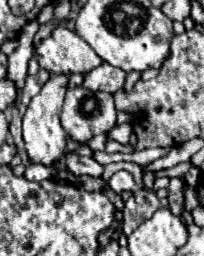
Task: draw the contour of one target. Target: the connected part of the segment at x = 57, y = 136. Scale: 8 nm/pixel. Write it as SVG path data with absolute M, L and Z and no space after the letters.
M64 74L52 76L42 86L42 90L30 100L30 106L26 108L24 122L22 122L22 136L24 136L24 144L26 144L26 152L30 156L30 162L34 162L34 164L52 166L64 156L68 134L60 126L60 110L62 110L62 100L66 94L66 84L68 84L68 76L64 76Z

